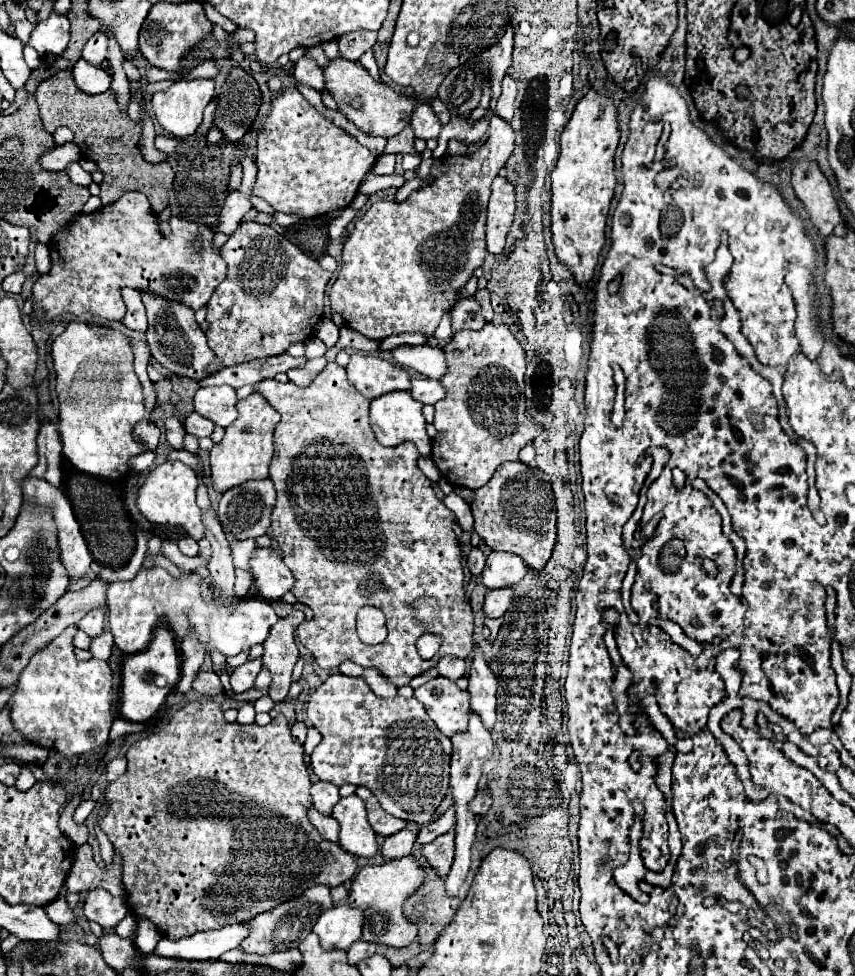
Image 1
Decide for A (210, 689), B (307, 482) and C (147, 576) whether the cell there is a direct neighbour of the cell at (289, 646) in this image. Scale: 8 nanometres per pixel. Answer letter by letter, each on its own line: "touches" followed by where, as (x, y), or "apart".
A: apart
B: touches (296, 629)
C: touches (270, 628)

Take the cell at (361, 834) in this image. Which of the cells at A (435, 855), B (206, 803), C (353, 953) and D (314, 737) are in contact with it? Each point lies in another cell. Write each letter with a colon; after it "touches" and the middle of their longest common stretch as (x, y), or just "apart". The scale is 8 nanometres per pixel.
A: apart
B: touches (346, 850)
C: apart
D: apart

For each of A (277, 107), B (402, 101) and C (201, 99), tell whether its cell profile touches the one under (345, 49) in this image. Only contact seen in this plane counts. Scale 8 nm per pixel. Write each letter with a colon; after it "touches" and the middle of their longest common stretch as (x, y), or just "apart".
A: apart
B: touches (348, 59)
C: apart

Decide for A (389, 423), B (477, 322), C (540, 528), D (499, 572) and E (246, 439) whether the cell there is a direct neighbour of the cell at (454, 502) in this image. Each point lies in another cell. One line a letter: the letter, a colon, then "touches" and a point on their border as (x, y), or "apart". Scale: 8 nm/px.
A: apart
B: apart
C: touches (472, 516)
D: apart
E: apart

